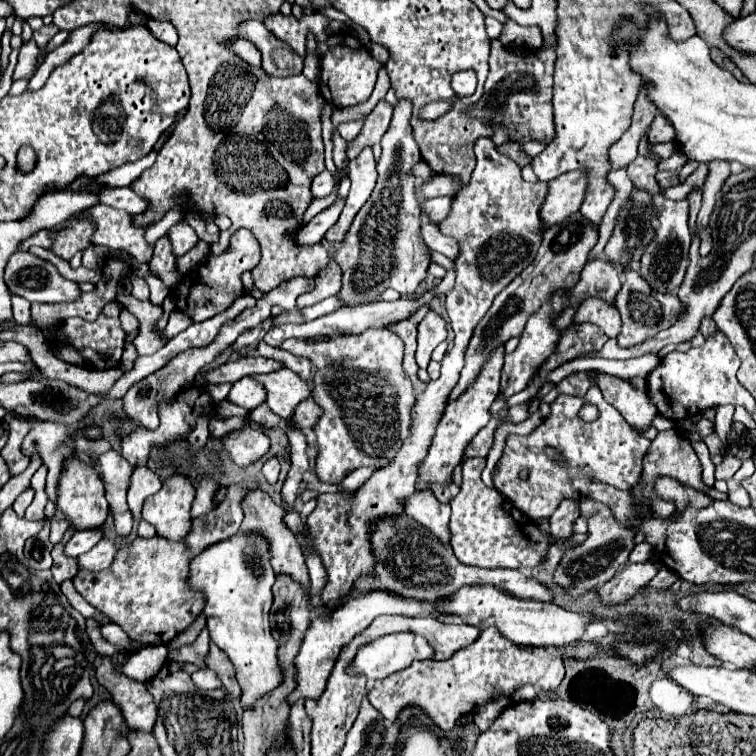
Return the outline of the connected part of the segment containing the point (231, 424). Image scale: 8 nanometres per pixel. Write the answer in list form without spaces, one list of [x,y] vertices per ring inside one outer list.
[[[237,416],[225,418],[225,420],[213,418],[213,420],[209,422],[209,432],[211,432],[211,436],[221,438],[221,436],[225,436],[227,432],[231,432],[231,430],[235,430],[235,428],[241,428],[241,426],[243,426],[243,418],[237,418]]]

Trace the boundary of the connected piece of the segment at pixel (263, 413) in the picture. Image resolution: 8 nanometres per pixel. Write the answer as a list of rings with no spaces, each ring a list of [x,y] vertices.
[[[263,404],[263,408],[251,410],[251,420],[255,420],[257,424],[261,424],[263,428],[277,428],[277,426],[287,428],[287,422],[279,420],[279,418],[267,408],[267,404]]]

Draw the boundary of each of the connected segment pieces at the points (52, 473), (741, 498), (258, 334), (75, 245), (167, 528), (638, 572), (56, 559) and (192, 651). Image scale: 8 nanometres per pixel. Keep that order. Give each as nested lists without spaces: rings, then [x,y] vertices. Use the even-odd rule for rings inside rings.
[[[37,422],[31,426],[31,430],[27,432],[23,444],[21,444],[21,452],[25,456],[39,452],[43,458],[43,464],[49,468],[47,474],[47,496],[49,500],[55,500],[55,492],[57,492],[57,480],[59,480],[59,472],[63,470],[63,460],[67,456],[71,456],[71,448],[65,442],[69,438],[69,430],[61,424],[55,422]]]
[[[729,480],[729,492],[727,492],[727,498],[729,498],[729,502],[733,502],[733,504],[737,504],[737,506],[741,506],[741,508],[745,508],[745,506],[749,506],[749,494],[739,486],[739,484],[735,484],[733,480]]]
[[[267,318],[267,320],[263,320],[261,324],[257,324],[255,328],[249,328],[249,330],[243,332],[243,336],[239,336],[239,340],[233,344],[233,350],[237,352],[237,350],[243,348],[243,346],[257,348],[259,340],[265,336],[265,332],[267,332],[271,326],[273,326],[273,318]]]
[[[75,220],[71,222],[69,228],[65,228],[63,232],[59,232],[59,236],[55,236],[55,244],[53,244],[53,254],[67,260],[69,256],[75,256],[77,252],[81,252],[83,248],[87,248],[91,242],[91,232],[93,232],[93,224],[89,220]]]
[[[183,476],[163,482],[163,488],[147,498],[143,520],[155,526],[157,536],[183,542],[191,534],[191,502],[195,498],[193,484]]]
[[[651,560],[645,562],[629,562],[625,568],[621,568],[605,586],[599,588],[599,596],[603,604],[619,604],[629,600],[641,586],[649,584],[653,576],[657,574],[657,568]]]
[[[71,524],[69,528],[67,528],[67,532],[65,532],[65,536],[63,536],[63,540],[59,542],[59,544],[55,544],[55,548],[53,548],[53,566],[51,566],[51,574],[53,574],[53,578],[55,578],[55,582],[57,584],[63,584],[65,580],[71,580],[77,572],[79,572],[79,564],[77,564],[77,558],[71,558],[71,556],[67,556],[65,552],[63,552],[63,548],[65,548],[65,544],[69,542],[69,538],[75,534],[75,526]]]
[[[203,628],[193,644],[189,644],[185,648],[179,648],[179,650],[171,650],[169,658],[171,660],[181,660],[183,658],[185,662],[193,662],[199,668],[205,668],[207,652],[209,652],[209,630]]]

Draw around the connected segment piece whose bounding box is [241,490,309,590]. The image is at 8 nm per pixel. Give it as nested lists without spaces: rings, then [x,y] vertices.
[[[259,490],[259,492],[251,492],[251,496],[247,496],[247,500],[243,500],[243,512],[245,512],[245,518],[243,518],[243,524],[241,524],[241,534],[259,534],[259,536],[263,536],[269,542],[273,570],[279,572],[279,574],[291,574],[293,580],[297,580],[299,584],[303,584],[305,590],[309,590],[305,558],[303,558],[303,552],[297,544],[295,534],[285,524],[285,508],[277,506],[269,498],[269,494]]]

